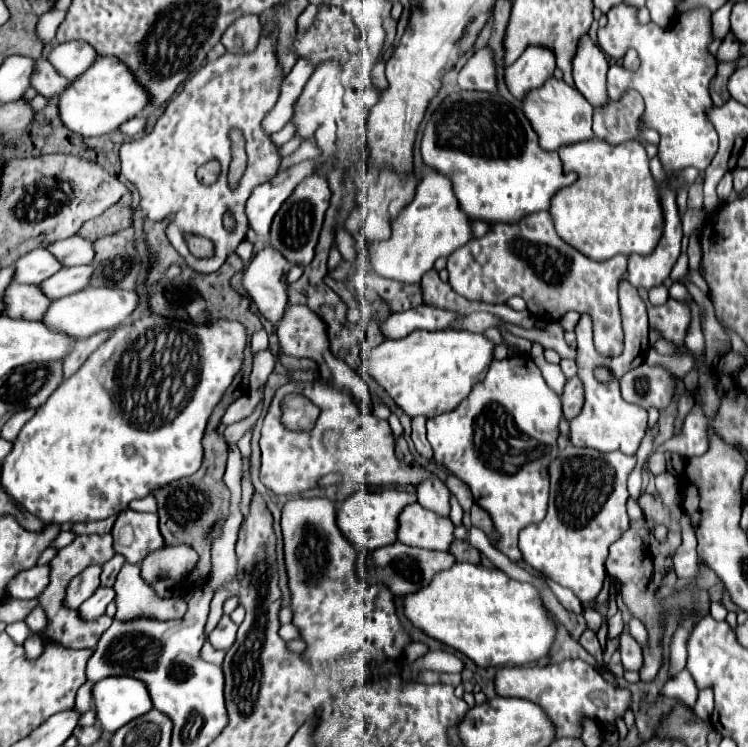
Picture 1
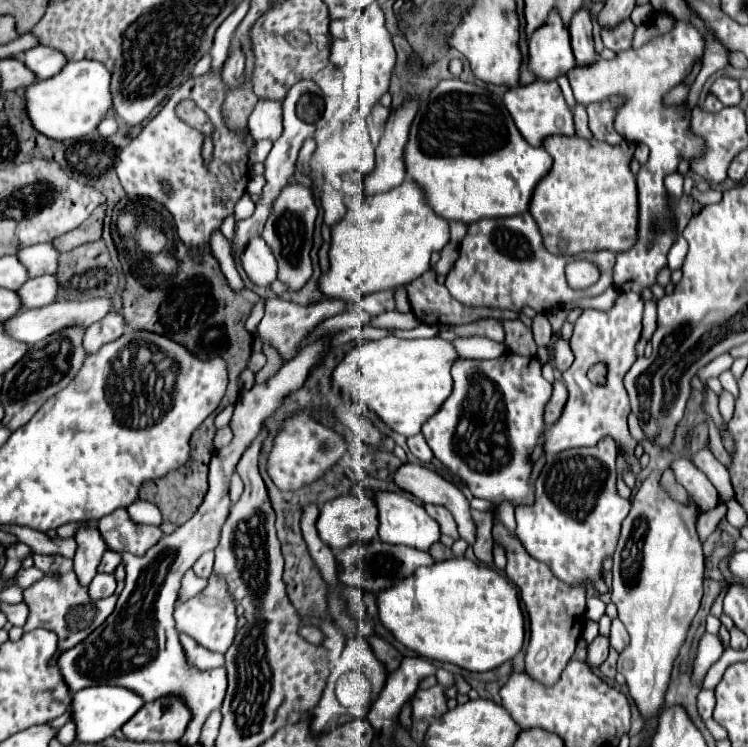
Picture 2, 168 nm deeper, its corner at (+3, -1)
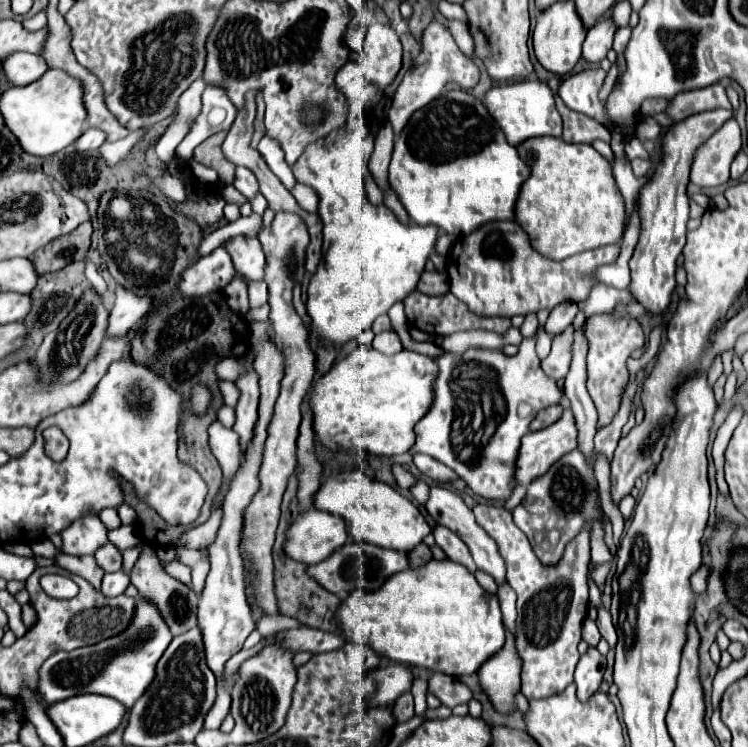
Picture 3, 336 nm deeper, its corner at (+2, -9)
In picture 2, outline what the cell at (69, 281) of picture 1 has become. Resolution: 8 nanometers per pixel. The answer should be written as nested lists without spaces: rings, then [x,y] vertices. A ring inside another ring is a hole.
[[[40,275],[40,277],[28,279],[28,283],[24,283],[24,287],[18,289],[18,295],[26,309],[34,309],[56,301],[58,287],[60,283],[56,275]]]

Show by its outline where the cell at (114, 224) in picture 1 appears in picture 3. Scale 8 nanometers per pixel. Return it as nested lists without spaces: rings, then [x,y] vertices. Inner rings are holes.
[[[91,221],[77,227],[77,231],[71,231],[69,235],[61,235],[47,243],[45,247],[37,249],[31,257],[35,265],[37,275],[45,275],[51,271],[59,271],[67,267],[69,263],[83,261],[85,253],[91,245]]]

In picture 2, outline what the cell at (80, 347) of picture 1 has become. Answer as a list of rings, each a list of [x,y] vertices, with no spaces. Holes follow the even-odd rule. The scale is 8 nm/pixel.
[[[112,311],[112,315],[104,317],[104,321],[94,323],[92,327],[88,327],[88,331],[84,333],[84,351],[96,353],[102,345],[118,339],[122,335],[122,327],[124,327],[124,319],[122,315],[118,315],[116,311]]]

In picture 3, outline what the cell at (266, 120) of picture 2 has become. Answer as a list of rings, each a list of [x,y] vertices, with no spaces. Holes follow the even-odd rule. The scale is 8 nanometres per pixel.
[[[265,135],[265,137],[261,139],[257,151],[263,155],[263,159],[265,159],[267,165],[271,167],[271,171],[281,179],[281,183],[283,183],[287,189],[293,189],[297,181],[293,179],[291,167],[285,163],[283,151],[281,151],[281,147],[277,147],[277,141],[275,141],[275,139],[269,139],[269,137]]]

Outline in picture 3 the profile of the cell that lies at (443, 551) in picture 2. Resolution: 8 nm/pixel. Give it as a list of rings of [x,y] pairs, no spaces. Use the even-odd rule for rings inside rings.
[[[421,543],[421,545],[415,545],[417,549],[413,551],[409,551],[407,553],[407,557],[409,557],[409,561],[411,561],[411,567],[419,567],[419,565],[423,565],[429,557],[431,557],[431,551],[429,551],[429,547],[425,545],[425,543]]]

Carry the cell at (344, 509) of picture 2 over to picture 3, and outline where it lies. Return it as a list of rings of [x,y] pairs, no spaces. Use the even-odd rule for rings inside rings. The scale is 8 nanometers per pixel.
[[[309,509],[299,513],[285,531],[283,551],[293,561],[311,565],[327,559],[347,539],[349,533],[341,517]]]

